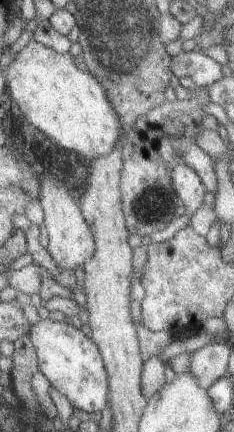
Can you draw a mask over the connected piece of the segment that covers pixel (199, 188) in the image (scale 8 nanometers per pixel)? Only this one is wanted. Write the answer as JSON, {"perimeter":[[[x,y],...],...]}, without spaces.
{"perimeter":[[[189,164],[180,165],[173,173],[174,186],[180,195],[181,202],[191,217],[203,208],[208,195],[207,186],[198,171]]]}

